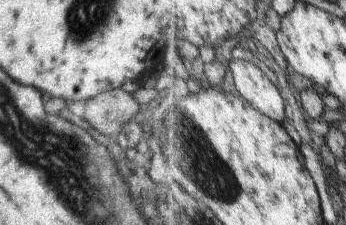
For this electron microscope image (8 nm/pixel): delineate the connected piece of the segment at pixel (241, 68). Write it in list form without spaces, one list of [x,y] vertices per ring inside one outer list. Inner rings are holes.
[[[234,59],[231,64],[235,86],[241,95],[260,112],[283,124],[285,121],[284,98],[272,78],[252,62]]]

